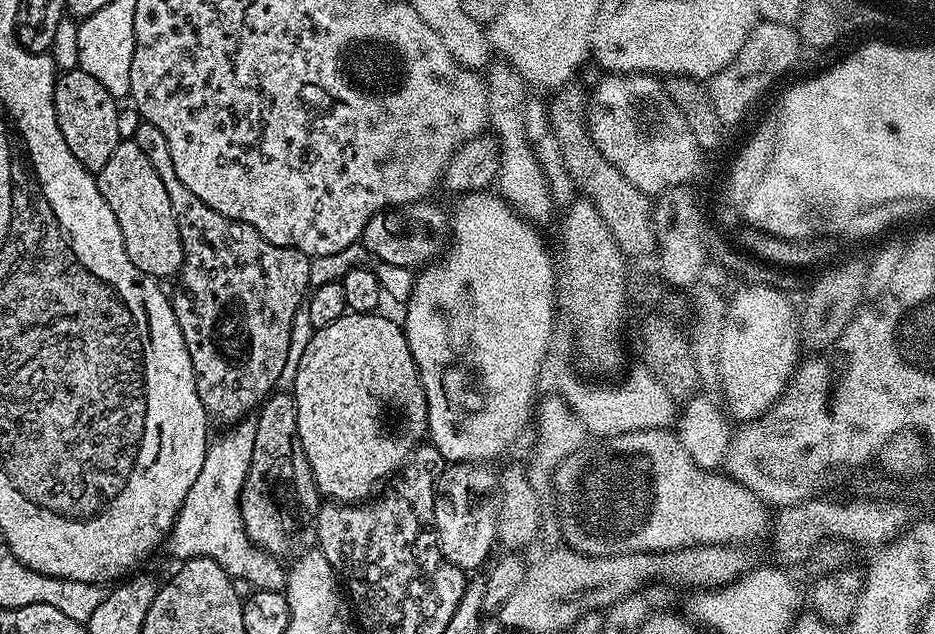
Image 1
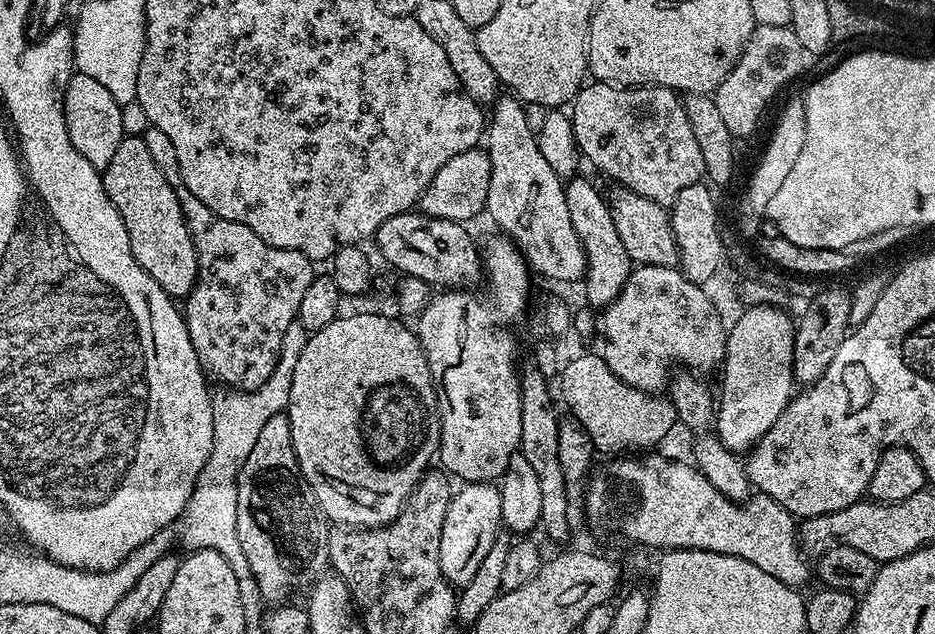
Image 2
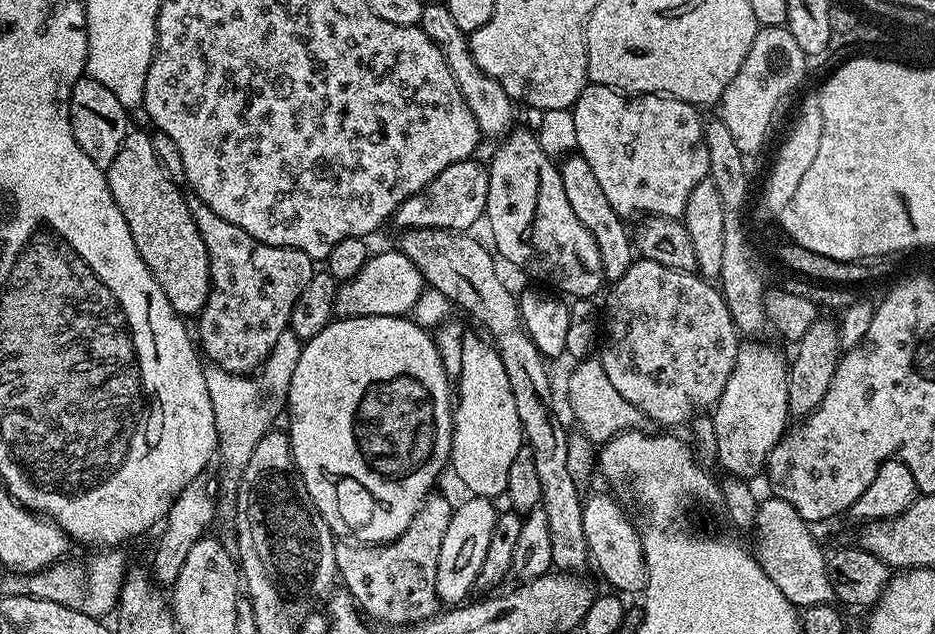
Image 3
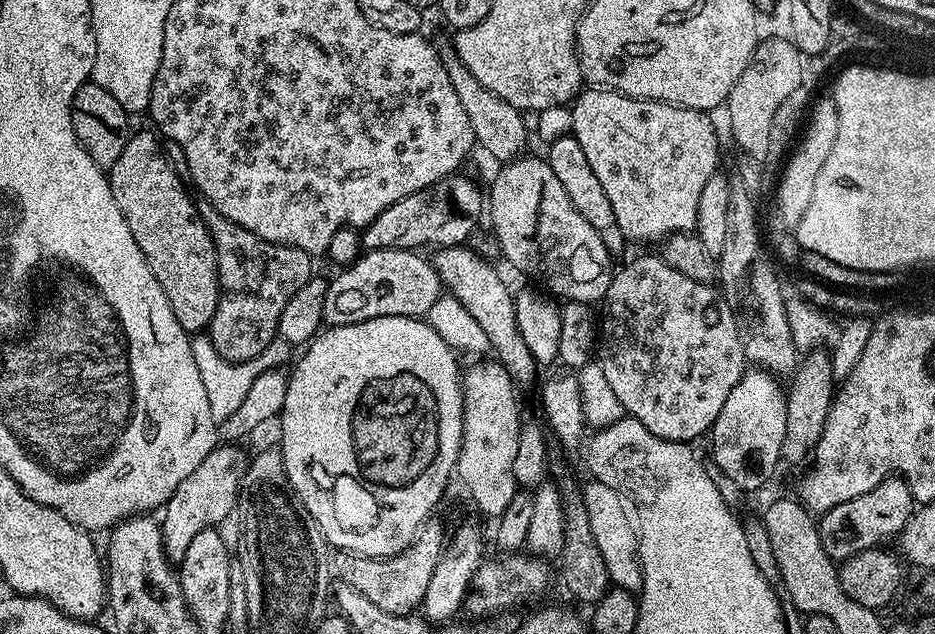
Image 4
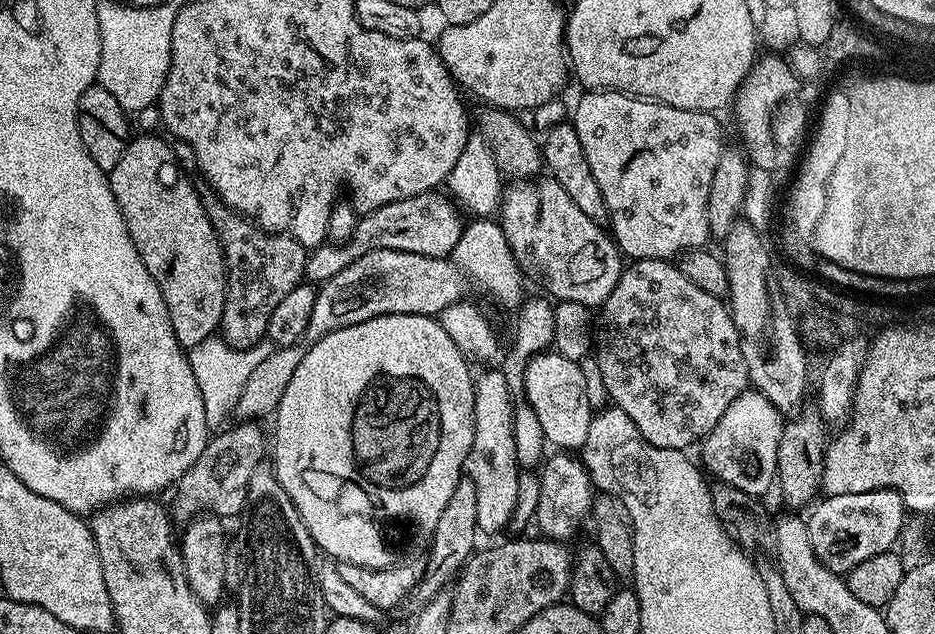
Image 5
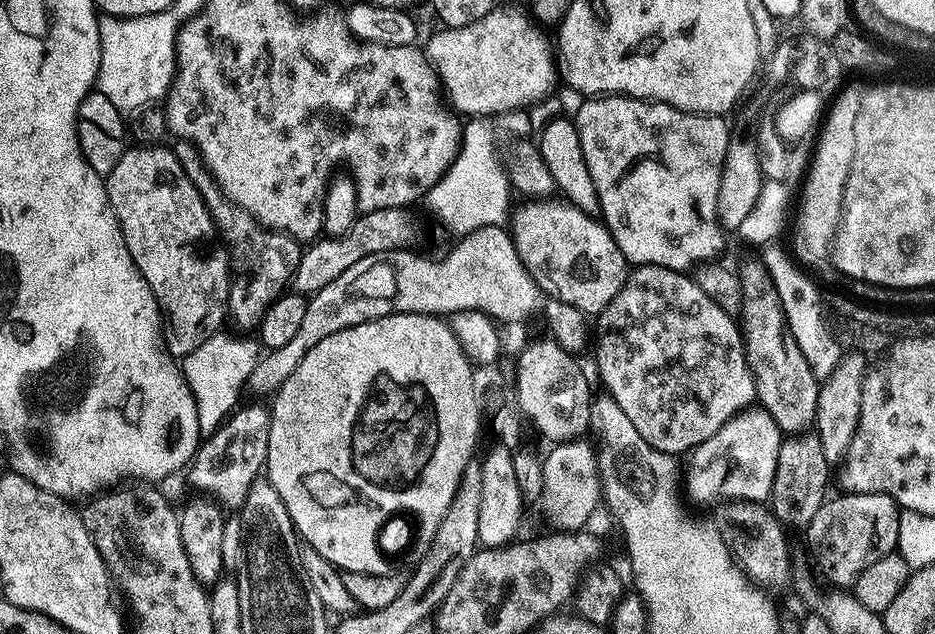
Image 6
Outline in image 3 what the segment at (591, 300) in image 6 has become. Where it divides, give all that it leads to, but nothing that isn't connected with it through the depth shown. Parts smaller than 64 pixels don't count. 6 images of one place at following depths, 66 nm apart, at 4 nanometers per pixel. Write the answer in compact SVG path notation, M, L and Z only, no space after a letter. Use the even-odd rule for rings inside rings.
M513 127L507 136L503 137L495 145L496 153L492 156L492 164L487 165L488 169L488 197L486 198L486 224L488 220L488 228L492 231L492 240L496 243L495 251L498 253L501 261L509 260L516 268L521 268L528 276L533 276L533 281L539 282L541 285L547 286L549 289L555 290L557 293L563 294L568 298L592 298L600 287L605 287L606 281L604 271L602 270L602 258L598 254L598 244L594 242L594 238L586 226L582 226L582 222L578 222L578 214L574 214L574 209L570 206L570 201L566 198L566 186L562 186L562 178L560 177L560 169L557 161L553 157L546 154L546 150L542 150L542 146L538 142L535 131L530 127L520 128Z

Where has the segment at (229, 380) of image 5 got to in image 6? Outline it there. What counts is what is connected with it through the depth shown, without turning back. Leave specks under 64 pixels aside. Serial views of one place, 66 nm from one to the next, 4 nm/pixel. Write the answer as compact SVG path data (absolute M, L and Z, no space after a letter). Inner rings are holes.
M219 332L202 342L198 349L182 358L181 372L191 388L198 412L201 435L209 436L217 431L239 405L238 398L247 385L249 374L260 359L257 341L244 340L227 332Z

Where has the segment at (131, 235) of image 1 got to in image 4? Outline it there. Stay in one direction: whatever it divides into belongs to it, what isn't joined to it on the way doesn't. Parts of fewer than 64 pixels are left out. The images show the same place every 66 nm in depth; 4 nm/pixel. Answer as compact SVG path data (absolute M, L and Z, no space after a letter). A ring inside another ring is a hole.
M133 131L129 135L106 182L112 187L112 200L118 202L130 234L134 234L134 242L138 242L138 250L162 286L174 318L184 332L203 333L212 323L214 310L218 310L221 294L214 242L198 214L193 193L184 189L181 173L172 169L157 133L152 132Z

